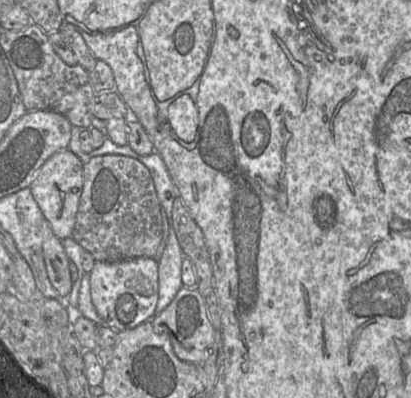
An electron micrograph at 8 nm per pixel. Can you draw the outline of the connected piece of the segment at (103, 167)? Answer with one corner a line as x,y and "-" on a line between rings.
106,154
92,157
87,163
84,163
83,171
84,184
72,238
78,242
86,251
90,252
96,261
115,262
138,257
155,258
156,250
158,249
162,240
162,217
161,206
157,197
153,179
147,167
135,158
117,154

